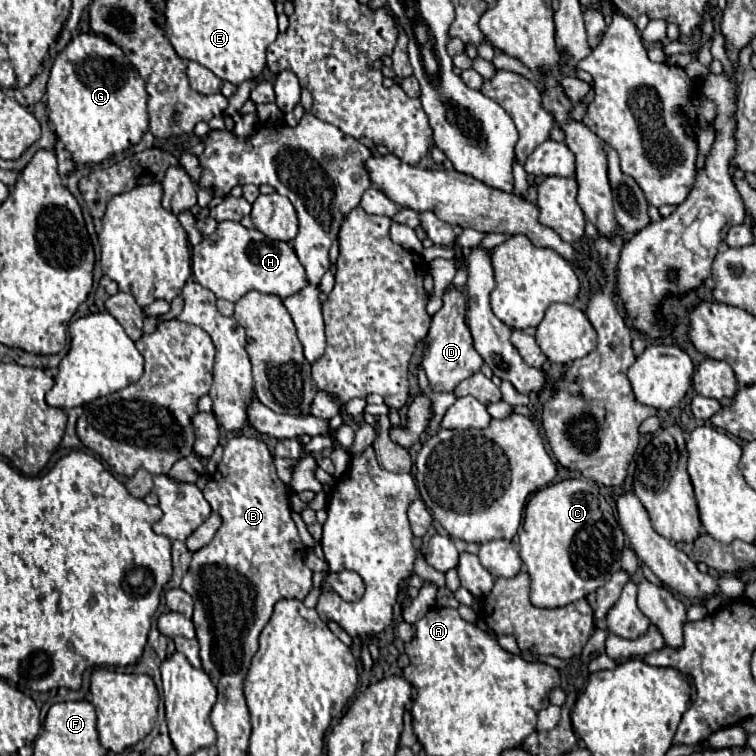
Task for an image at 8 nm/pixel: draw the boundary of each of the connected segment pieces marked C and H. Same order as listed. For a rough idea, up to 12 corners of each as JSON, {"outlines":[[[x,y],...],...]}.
{"outlines":[[[590,480],[534,492],[518,531],[530,602],[560,608],[624,548]],[[218,222],[192,250],[216,298],[288,298],[306,272],[288,242]]]}

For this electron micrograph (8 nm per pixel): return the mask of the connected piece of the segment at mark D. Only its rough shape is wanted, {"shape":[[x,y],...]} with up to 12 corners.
{"shape":[[450,286],[424,338],[432,392],[452,392],[484,364]]}

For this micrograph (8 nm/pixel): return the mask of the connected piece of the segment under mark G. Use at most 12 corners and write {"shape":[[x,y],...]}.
{"shape":[[94,32],[58,52],[54,132],[98,164],[148,130],[144,80]]}

